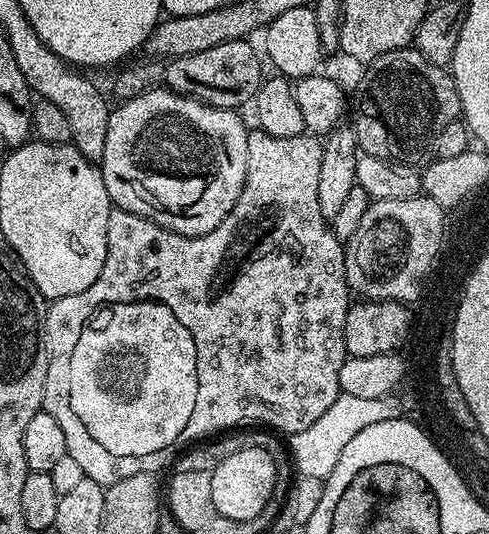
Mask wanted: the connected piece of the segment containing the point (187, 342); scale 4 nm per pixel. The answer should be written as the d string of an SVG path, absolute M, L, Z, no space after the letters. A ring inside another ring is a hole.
M253 130L247 138L245 185L231 214L227 214L215 230L202 236L184 236L169 232L134 212L119 207L110 211L107 218L107 262L103 262L99 278L79 294L52 301L45 314L45 345L49 361L43 410L59 422L63 438L67 438L67 455L79 462L87 478L108 486L123 482L123 478L131 478L131 474L160 473L160 468L186 446L242 426L268 426L270 429L278 428L273 430L284 434L307 430L307 426L318 421L330 409L335 398L342 395L339 370L343 370L343 362L347 359L345 319L349 313L351 293L345 277L342 241L334 236L332 227L319 210L319 166L322 163L323 144L316 135L275 138L275 134Z

